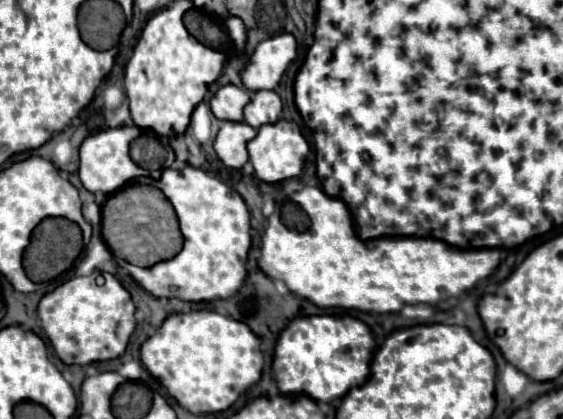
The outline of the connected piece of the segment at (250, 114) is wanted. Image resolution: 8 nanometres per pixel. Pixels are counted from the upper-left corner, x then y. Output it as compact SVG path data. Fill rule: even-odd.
M257 91L251 97L251 103L245 107L245 123L259 129L267 123L277 123L283 111L281 97L275 91Z

